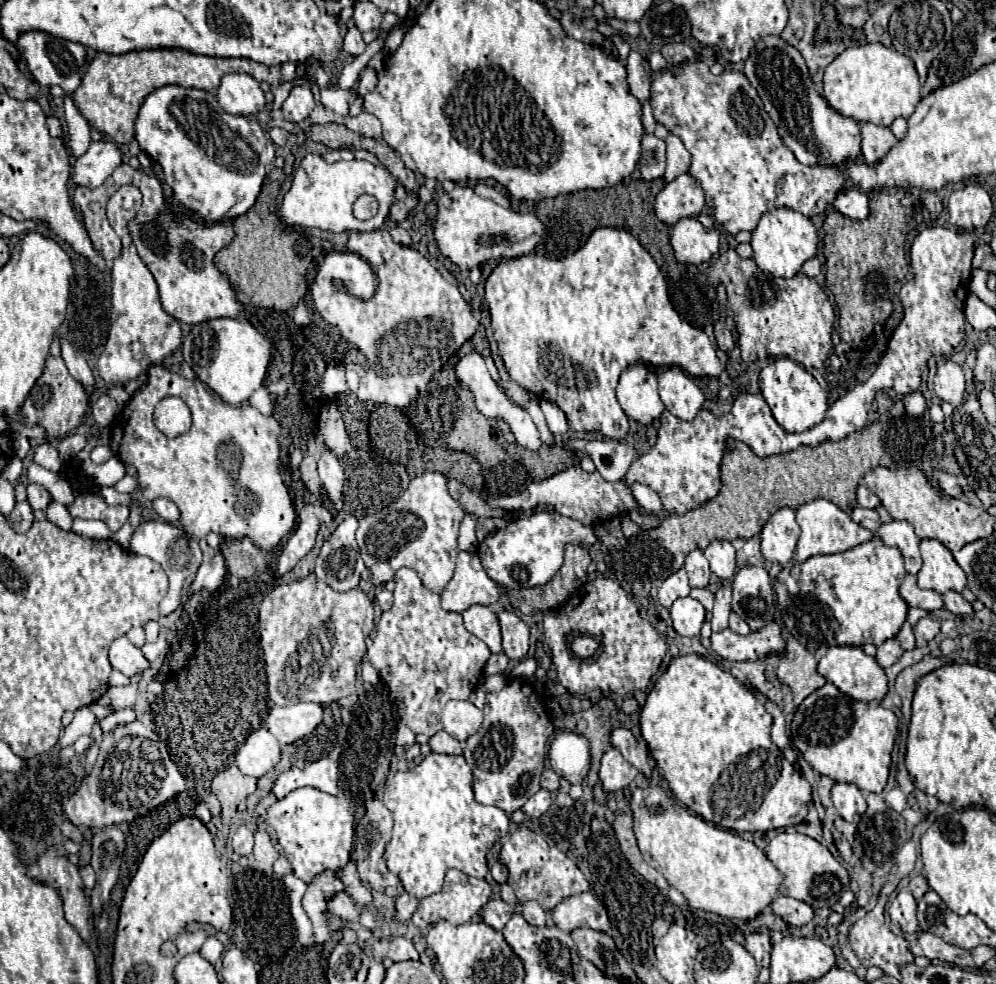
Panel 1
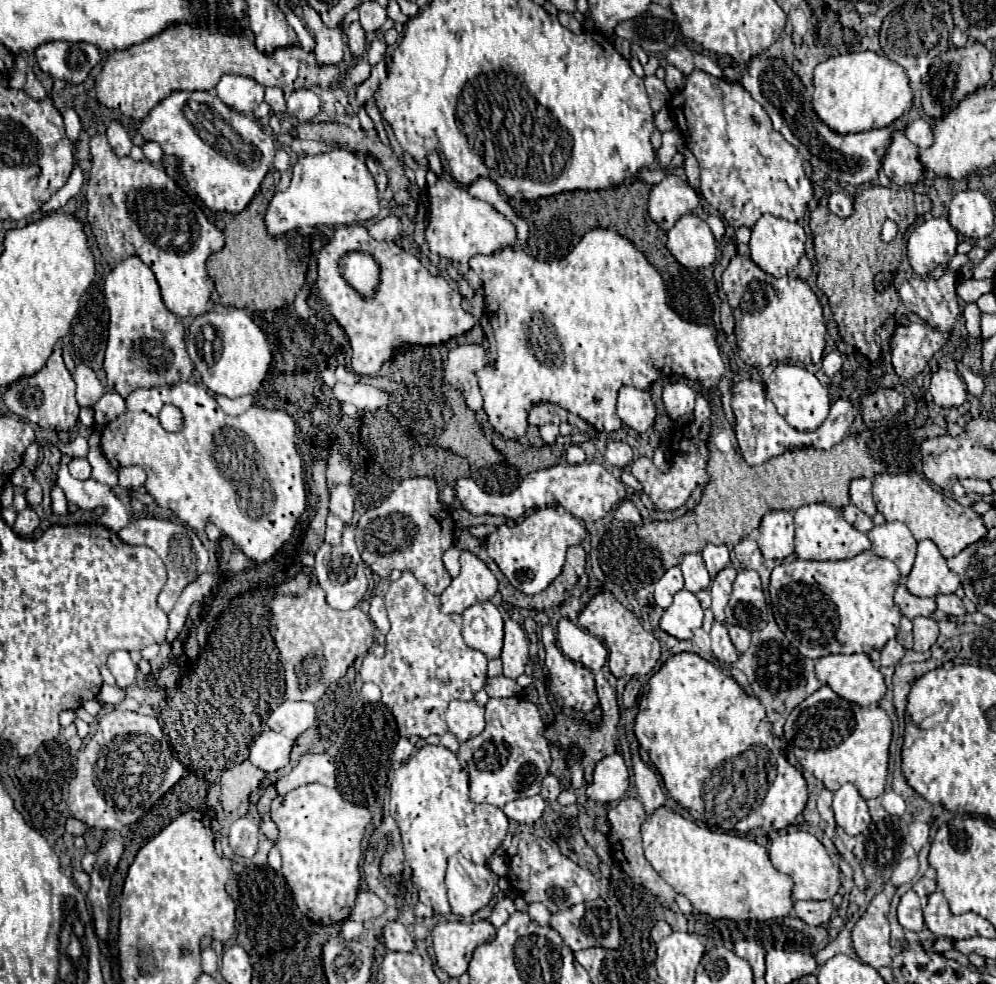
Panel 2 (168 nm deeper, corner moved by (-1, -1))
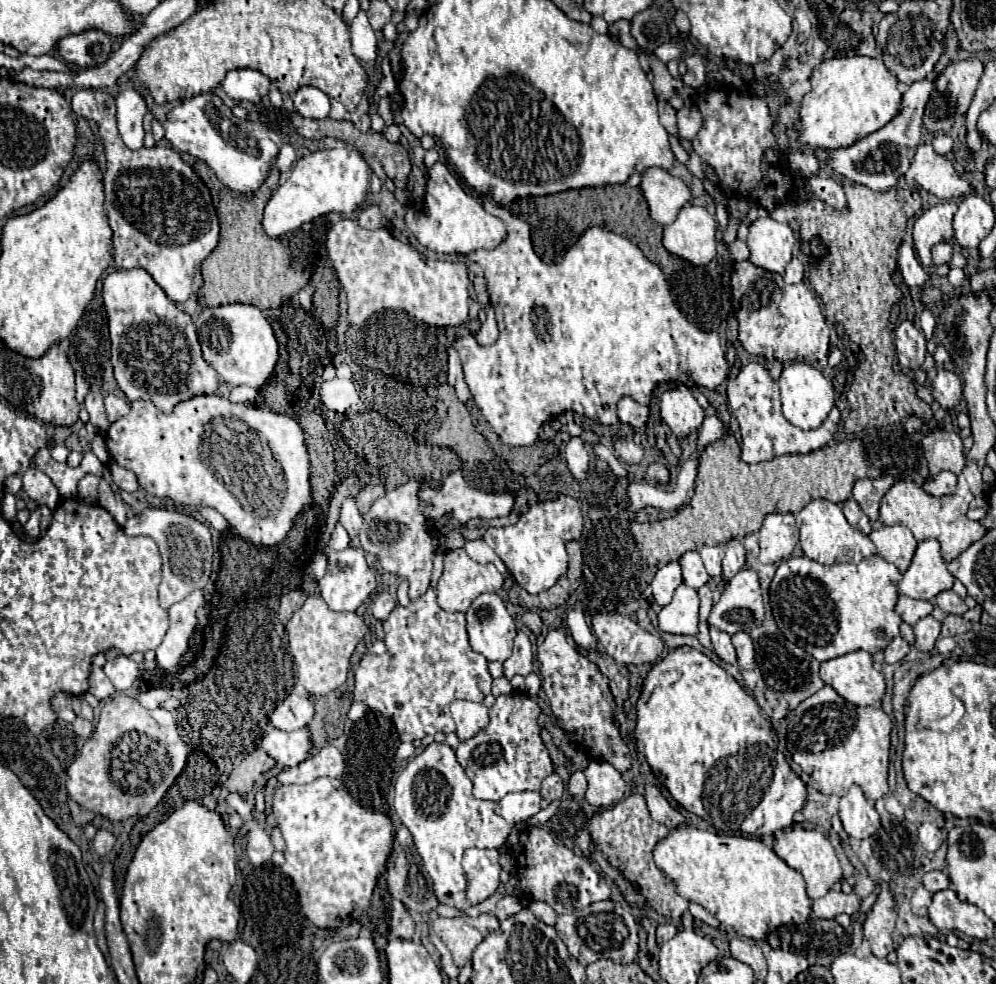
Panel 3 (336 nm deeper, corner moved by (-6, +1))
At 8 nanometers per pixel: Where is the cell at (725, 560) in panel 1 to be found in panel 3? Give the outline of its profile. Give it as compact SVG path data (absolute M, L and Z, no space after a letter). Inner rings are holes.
M702 546L700 556L704 560L704 566L706 566L708 574L712 578L718 578L722 574L720 562L722 562L722 556L724 556L724 546Z

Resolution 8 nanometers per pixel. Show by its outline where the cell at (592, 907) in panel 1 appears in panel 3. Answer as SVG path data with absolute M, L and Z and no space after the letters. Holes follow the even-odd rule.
M612 900L596 902L586 908L580 908L578 912L558 916L556 930L568 952L584 966L600 958L610 958L614 962L628 964L634 962L638 956L638 924L630 912L626 912L620 904Z

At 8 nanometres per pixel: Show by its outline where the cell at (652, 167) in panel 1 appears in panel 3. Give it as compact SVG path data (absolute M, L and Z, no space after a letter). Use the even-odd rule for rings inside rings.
M680 108L678 110L678 138L680 140L692 140L696 136L696 132L702 126L702 116L698 112L698 108Z

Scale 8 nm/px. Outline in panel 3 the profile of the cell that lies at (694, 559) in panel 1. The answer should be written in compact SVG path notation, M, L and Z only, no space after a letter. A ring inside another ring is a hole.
M696 550L692 552L686 552L682 558L680 558L680 566L682 566L682 574L684 574L684 584L690 586L690 588L700 588L704 584L708 584L710 576L702 564L702 558Z

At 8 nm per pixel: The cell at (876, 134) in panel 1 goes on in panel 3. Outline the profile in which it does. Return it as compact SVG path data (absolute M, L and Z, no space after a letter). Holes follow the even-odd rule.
M918 144L904 178L910 188L924 188L942 200L962 198L970 192L970 184L956 174L952 162L946 156L936 154L930 144Z

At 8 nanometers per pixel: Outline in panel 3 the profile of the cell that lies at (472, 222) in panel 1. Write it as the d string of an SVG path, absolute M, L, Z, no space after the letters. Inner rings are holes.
M436 162L428 170L424 206L420 210L408 208L406 226L424 248L438 254L470 254L480 248L492 250L508 234L502 220L488 214L477 197L466 194L456 177L450 174L450 170L442 162Z

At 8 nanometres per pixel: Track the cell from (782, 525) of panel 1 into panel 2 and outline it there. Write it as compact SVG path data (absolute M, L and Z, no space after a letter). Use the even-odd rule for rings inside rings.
M769 512L759 524L759 550L765 560L785 560L793 554L793 514Z

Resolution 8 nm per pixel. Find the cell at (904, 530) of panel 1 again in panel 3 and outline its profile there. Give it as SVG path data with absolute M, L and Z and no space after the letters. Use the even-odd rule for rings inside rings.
M902 524L884 526L882 530L874 530L870 534L870 540L876 544L878 554L884 560L896 564L896 568L900 572L908 570L918 542L914 540L912 532L906 526L902 526Z

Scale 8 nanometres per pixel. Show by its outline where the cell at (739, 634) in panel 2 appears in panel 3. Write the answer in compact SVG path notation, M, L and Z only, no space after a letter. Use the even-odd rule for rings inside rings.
M736 632L732 636L732 642L734 642L734 648L736 648L736 654L738 654L738 664L742 668L754 668L754 646L752 646L752 640L750 640L750 634L746 632Z

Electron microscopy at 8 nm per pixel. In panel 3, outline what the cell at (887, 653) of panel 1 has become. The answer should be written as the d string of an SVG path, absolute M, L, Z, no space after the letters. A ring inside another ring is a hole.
M896 636L888 644L888 648L884 650L884 654L886 654L886 664L896 664L896 662L900 662L908 654L908 644L900 636Z

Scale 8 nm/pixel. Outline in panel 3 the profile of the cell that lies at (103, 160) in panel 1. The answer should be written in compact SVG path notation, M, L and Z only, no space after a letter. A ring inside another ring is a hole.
M126 90L116 98L116 120L118 120L118 132L124 140L124 144L130 150L142 148L144 130L142 130L142 118L146 114L146 102L136 90Z

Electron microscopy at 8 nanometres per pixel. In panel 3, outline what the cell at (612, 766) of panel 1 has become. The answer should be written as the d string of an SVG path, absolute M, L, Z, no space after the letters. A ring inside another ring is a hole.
M592 760L588 764L588 768L584 770L584 776L588 780L586 800L592 806L598 806L598 808L612 806L626 792L626 782L624 782L622 774L610 762Z

